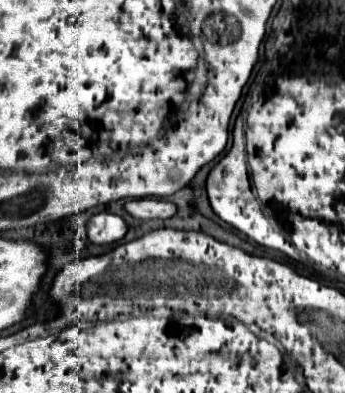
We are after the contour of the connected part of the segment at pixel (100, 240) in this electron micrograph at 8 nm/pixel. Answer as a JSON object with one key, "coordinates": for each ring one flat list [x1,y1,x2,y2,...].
{"coordinates":[[113,213,93,215,87,225,89,241,97,245,117,243,125,237,125,233,127,233,127,223,119,215,113,215]]}

